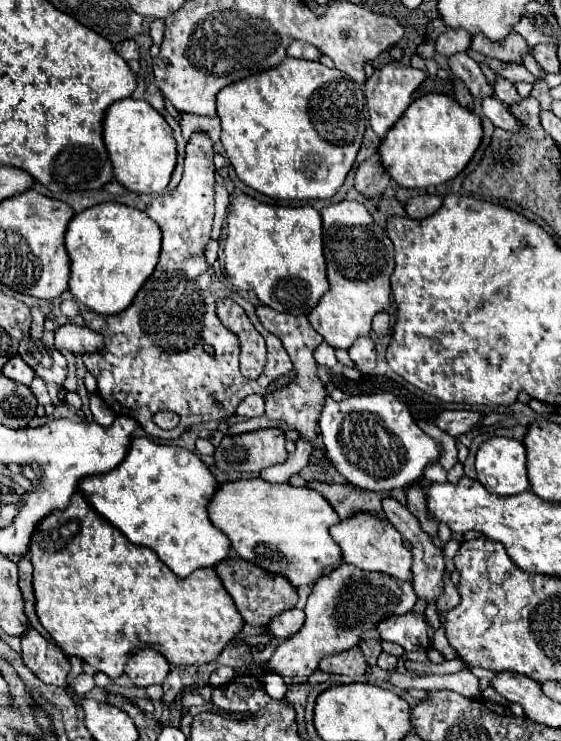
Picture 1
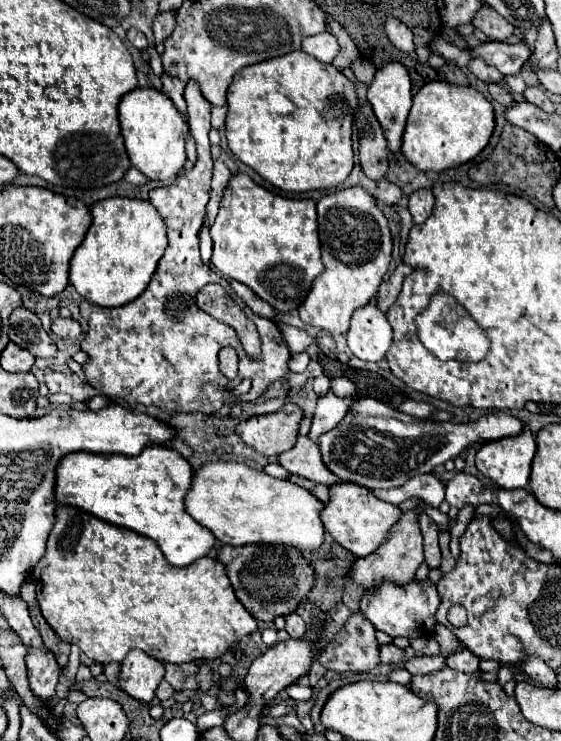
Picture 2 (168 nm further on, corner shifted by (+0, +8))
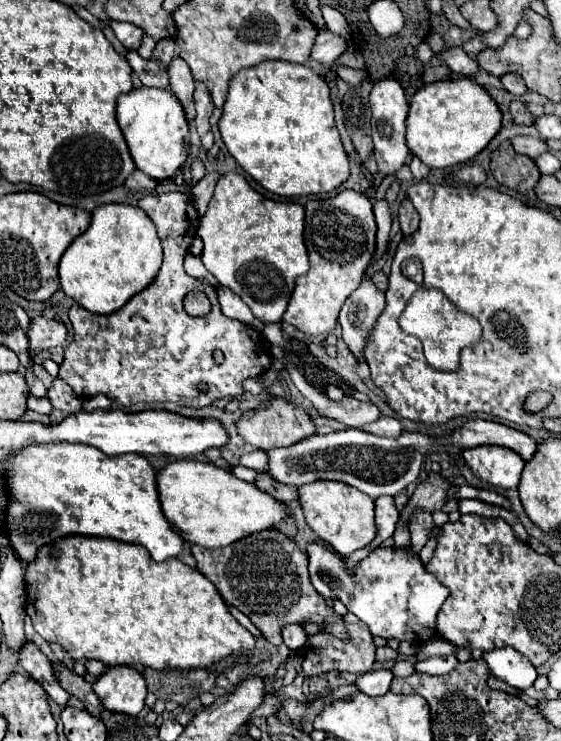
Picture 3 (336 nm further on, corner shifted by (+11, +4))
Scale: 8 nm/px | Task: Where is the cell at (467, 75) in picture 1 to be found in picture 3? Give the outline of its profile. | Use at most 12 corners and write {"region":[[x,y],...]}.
{"region":[[523,101],[511,103],[517,125],[533,125],[535,115]]}

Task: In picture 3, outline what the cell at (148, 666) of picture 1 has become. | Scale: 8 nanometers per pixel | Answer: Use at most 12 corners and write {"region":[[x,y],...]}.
{"region":[[109,667],[93,685],[111,713],[137,715],[147,685],[131,667]]}

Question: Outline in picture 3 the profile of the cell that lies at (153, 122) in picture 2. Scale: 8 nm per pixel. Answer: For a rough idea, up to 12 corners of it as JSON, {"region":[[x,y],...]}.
{"region":[[159,87],[119,95],[139,171],[173,177],[189,157],[181,101]]}

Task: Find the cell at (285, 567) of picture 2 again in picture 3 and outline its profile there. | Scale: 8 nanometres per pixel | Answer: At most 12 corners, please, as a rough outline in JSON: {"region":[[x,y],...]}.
{"region":[[265,529],[197,569],[269,643],[289,623],[349,639],[313,589],[307,555]]}

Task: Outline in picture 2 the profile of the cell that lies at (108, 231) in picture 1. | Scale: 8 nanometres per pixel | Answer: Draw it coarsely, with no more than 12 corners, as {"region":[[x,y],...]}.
{"region":[[150,201],[90,205],[70,283],[120,307],[150,283],[166,229]]}

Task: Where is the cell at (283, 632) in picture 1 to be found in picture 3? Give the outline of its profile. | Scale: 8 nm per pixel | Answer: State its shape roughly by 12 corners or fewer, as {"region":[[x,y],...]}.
{"region":[[285,625],[283,641],[289,649],[299,651],[307,643],[301,625]]}

